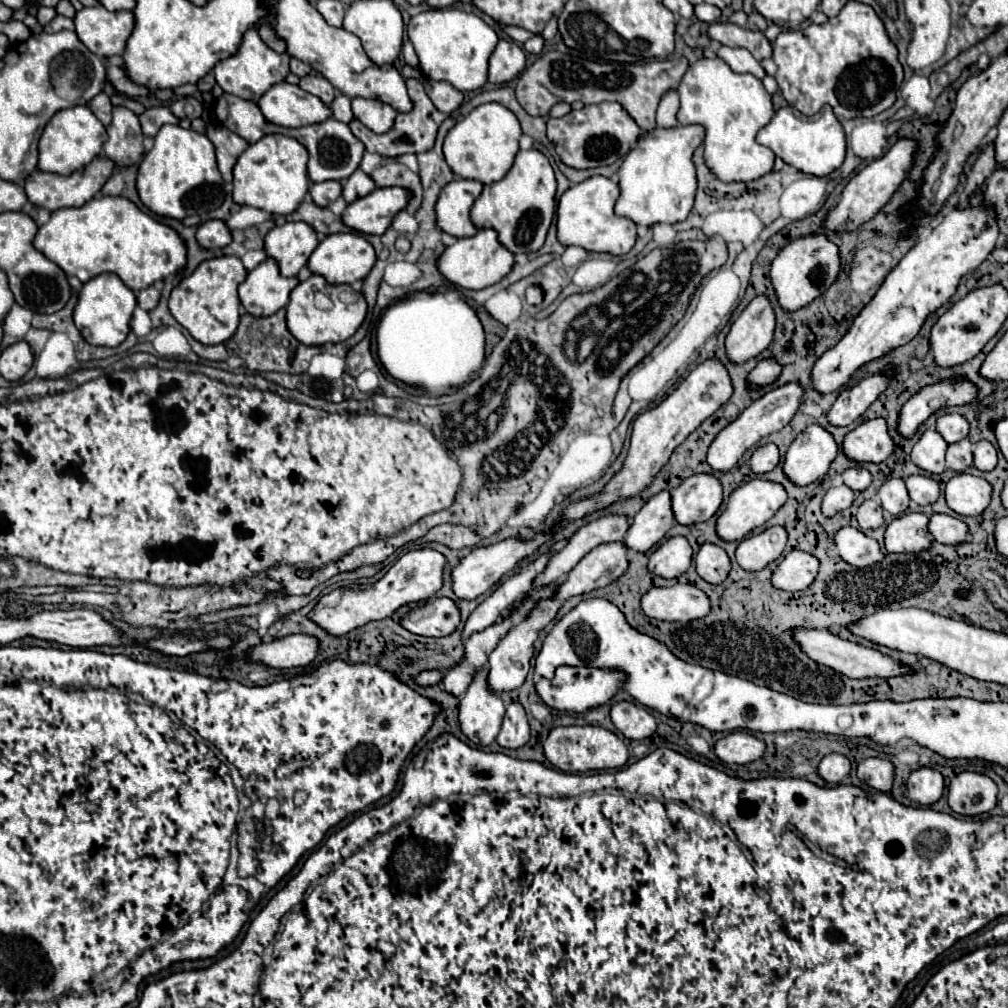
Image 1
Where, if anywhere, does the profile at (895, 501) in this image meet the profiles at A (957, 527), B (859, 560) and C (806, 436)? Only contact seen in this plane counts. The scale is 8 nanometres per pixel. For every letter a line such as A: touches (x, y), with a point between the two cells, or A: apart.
A: apart
B: apart
C: apart

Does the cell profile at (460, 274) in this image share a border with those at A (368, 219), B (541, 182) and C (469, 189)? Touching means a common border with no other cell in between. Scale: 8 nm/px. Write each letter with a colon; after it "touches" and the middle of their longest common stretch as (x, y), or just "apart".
A: apart
B: touches (498, 238)
C: touches (469, 236)

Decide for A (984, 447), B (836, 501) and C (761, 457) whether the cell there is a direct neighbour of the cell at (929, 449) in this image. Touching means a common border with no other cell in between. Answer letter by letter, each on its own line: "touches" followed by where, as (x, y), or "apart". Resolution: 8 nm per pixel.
A: apart
B: apart
C: apart

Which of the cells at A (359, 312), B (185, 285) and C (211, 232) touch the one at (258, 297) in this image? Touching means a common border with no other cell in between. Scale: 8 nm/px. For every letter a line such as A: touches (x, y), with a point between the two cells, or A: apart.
A: touches (290, 294)
B: touches (238, 292)
C: apart

